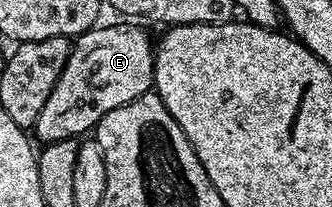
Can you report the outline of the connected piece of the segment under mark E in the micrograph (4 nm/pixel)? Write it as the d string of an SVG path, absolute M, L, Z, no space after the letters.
M99 24L73 39L68 64L64 64L64 72L60 72L60 80L56 80L56 88L52 88L52 96L48 96L32 128L33 137L38 137L39 143L85 135L82 133L93 131L112 108L151 93L155 51L152 38L150 42L149 36L138 27L141 25L126 25L130 26Z

